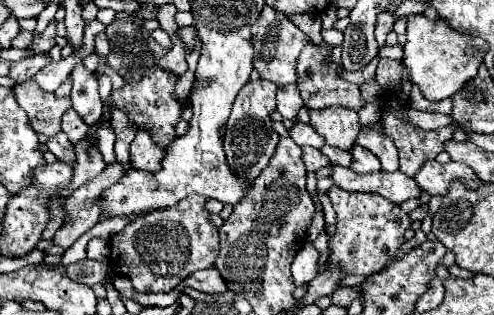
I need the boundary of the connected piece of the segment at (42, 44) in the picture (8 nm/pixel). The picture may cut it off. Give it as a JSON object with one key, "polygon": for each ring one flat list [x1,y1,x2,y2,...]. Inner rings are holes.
{"polygon":[[55,21,51,25,47,27,45,33,35,35,35,39,33,39,33,43,31,43,29,49,37,51,37,53,49,53,49,49,55,45],[51,25,53,25,53,31,51,31]]}

